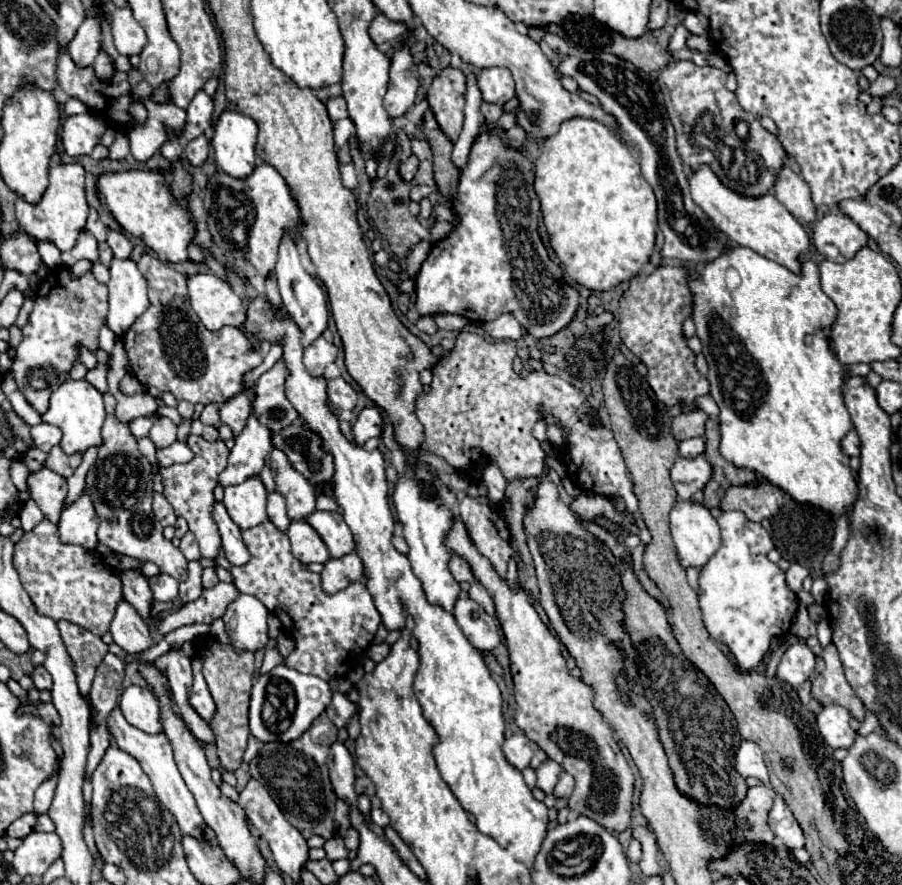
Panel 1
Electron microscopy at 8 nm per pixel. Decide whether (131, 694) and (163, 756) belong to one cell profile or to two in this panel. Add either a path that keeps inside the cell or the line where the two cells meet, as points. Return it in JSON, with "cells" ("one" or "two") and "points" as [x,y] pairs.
{"cells":"two","points":[[117,708],[122,712],[124,719],[130,725],[141,729],[144,733],[149,733],[150,735],[164,734]]}

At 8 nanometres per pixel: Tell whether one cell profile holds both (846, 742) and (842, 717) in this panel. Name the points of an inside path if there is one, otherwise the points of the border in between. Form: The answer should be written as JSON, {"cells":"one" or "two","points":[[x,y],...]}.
{"cells":"one","points":[[833,739]]}

